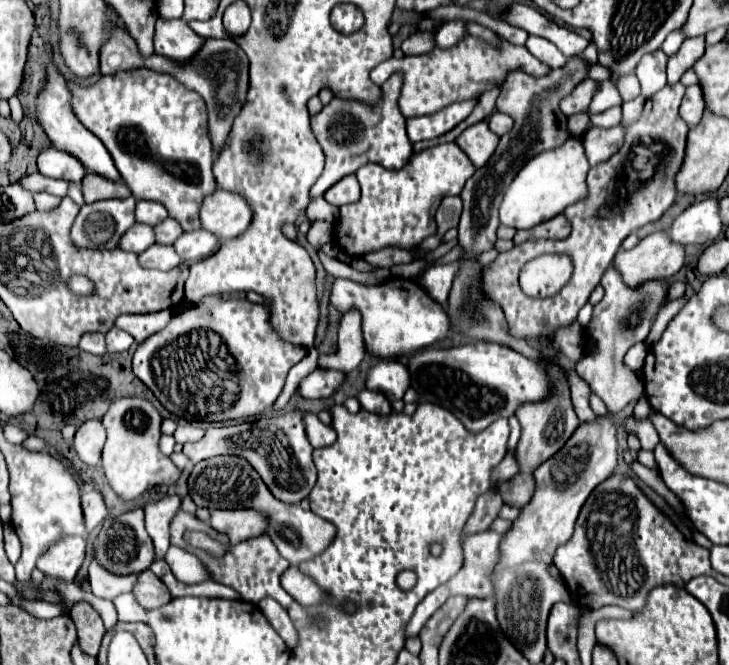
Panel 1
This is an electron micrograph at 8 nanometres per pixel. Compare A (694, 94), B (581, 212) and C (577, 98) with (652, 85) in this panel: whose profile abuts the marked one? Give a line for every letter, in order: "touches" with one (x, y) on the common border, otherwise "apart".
A: apart
B: touches (656, 92)
C: apart

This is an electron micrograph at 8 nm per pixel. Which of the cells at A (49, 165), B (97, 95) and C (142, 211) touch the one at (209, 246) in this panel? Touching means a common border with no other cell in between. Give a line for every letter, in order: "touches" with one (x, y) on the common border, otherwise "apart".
A: apart
B: touches (191, 230)
C: apart

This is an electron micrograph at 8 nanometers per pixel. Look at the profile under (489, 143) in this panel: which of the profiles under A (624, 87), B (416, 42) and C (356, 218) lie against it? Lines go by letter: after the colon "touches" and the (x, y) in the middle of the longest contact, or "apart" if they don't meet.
A: apart
B: apart
C: touches (465, 154)

